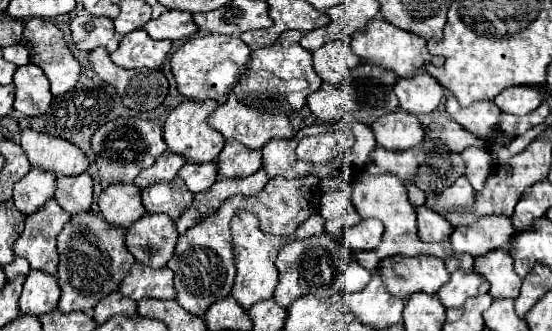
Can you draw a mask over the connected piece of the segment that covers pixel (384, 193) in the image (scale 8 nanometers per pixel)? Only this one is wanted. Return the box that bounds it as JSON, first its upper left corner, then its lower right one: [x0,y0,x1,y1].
[352,175,448,271]

